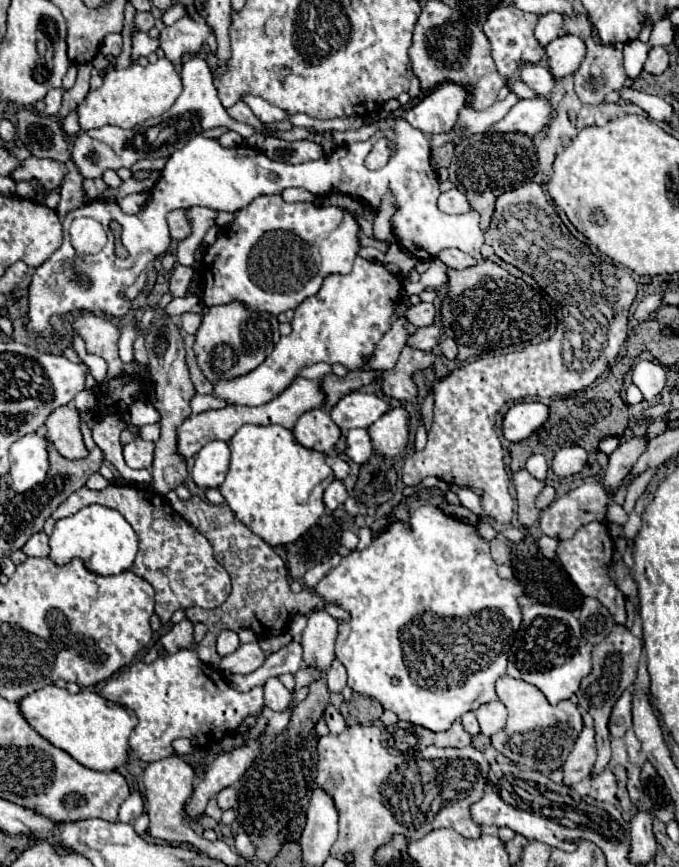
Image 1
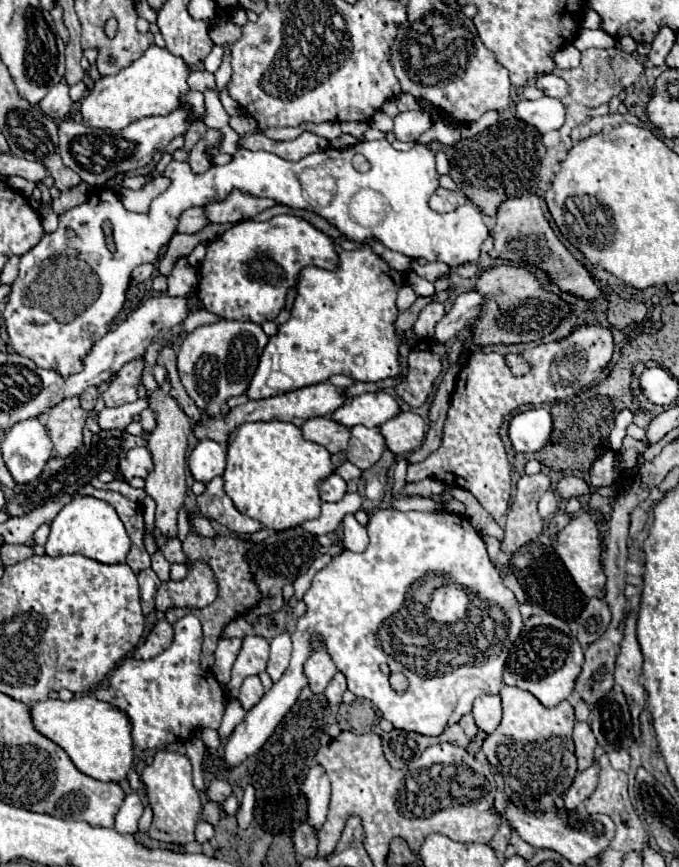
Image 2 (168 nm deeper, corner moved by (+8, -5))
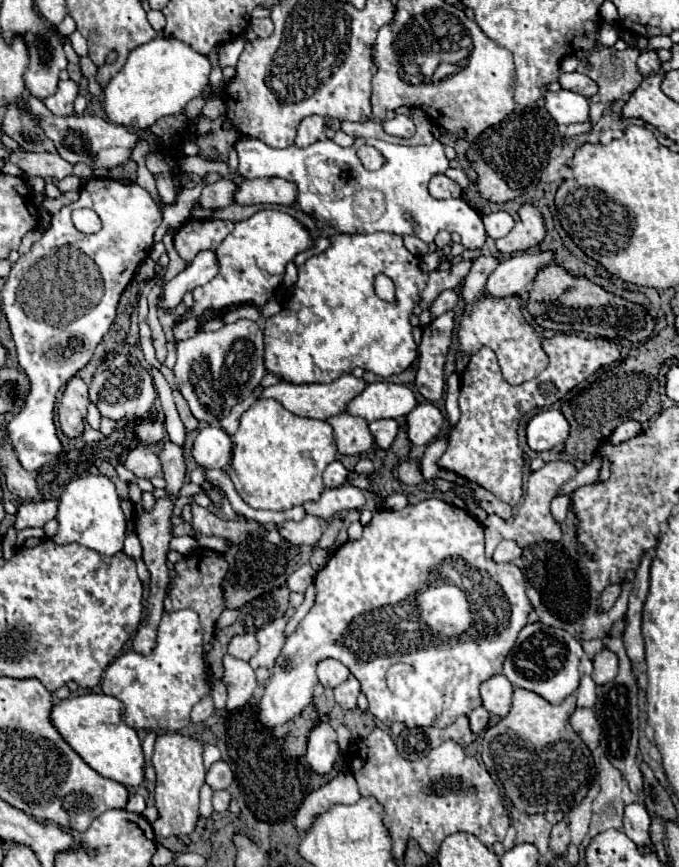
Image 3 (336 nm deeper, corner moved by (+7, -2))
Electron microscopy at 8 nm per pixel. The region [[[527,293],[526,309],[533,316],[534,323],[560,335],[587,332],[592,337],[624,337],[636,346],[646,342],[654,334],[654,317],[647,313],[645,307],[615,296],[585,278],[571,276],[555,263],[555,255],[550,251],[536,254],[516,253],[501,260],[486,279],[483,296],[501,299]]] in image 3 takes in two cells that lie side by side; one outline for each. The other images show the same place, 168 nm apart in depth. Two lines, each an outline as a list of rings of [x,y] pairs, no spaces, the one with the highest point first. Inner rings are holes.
[[[541,251],[536,254],[516,253],[501,260],[488,279],[483,296],[501,299],[506,296],[527,294],[533,278],[543,266],[555,262],[553,252]]]
[[[555,262],[543,266],[537,272],[528,293],[526,309],[533,316],[534,323],[560,335],[587,332],[592,337],[624,337],[636,346],[654,334],[654,317],[647,313],[645,307],[615,296],[585,278],[575,278]]]

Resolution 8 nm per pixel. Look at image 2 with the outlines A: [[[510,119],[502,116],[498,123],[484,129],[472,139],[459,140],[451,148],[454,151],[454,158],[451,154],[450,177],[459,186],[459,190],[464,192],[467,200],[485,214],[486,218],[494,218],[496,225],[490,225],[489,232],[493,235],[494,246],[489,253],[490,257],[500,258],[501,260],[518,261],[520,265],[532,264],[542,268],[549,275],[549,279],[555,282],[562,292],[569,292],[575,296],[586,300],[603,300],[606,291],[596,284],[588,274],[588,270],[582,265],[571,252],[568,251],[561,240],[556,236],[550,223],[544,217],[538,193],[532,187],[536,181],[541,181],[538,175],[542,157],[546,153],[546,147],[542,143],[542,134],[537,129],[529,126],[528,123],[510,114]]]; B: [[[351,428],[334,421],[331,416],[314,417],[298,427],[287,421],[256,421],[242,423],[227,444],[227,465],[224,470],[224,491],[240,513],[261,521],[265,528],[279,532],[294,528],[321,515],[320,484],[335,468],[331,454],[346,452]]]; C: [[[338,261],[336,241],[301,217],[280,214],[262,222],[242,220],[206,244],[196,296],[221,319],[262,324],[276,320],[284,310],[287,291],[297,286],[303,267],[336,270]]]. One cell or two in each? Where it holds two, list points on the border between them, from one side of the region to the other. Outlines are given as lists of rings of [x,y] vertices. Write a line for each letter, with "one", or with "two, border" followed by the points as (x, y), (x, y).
A: two, border (532, 192), (505, 199), (497, 208), (494, 217)
B: two, border (301, 427), (301, 434), (305, 438), (322, 444), (331, 453)
C: one

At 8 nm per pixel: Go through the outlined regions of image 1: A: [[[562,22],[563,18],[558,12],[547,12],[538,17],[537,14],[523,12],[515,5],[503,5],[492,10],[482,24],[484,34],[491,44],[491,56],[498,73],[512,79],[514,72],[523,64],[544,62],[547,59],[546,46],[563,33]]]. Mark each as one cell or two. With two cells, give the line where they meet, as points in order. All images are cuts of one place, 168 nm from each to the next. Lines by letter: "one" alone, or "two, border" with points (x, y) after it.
A: two, border (539, 17), (532, 30), (535, 39), (544, 48)

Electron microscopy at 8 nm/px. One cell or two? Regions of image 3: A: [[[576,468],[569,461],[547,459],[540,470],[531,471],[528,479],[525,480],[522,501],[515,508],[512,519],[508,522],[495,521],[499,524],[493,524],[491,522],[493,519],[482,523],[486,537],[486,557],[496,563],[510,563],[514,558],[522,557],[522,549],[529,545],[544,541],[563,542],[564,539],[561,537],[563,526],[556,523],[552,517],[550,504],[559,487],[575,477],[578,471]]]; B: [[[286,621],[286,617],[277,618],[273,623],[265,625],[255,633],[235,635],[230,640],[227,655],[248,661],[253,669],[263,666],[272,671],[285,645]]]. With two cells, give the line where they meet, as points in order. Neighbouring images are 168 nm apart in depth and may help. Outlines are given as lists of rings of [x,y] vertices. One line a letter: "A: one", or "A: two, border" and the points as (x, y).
A: two, border (522, 548), (511, 540), (504, 540), (493, 551), (491, 557)
B: two, border (255, 633), (257, 649), (247, 660)

